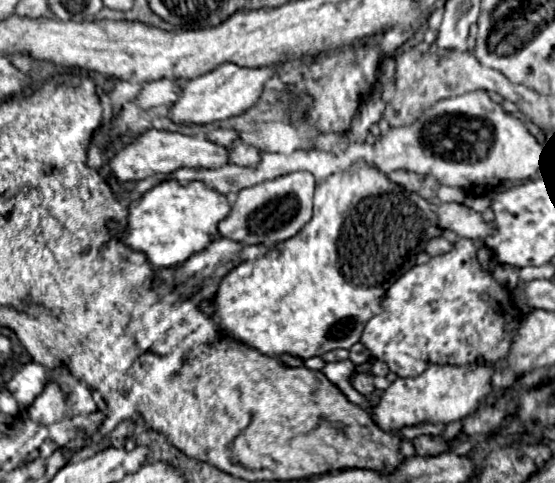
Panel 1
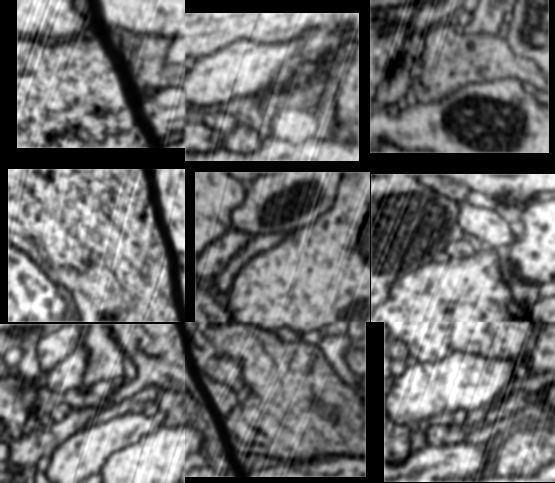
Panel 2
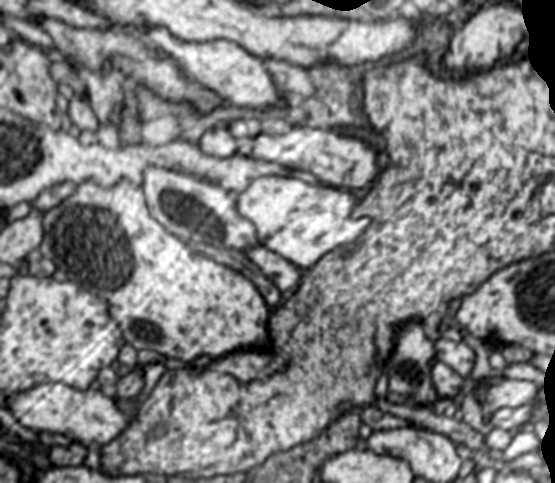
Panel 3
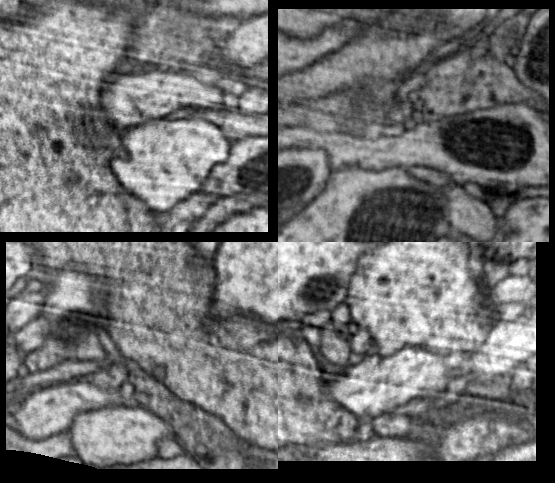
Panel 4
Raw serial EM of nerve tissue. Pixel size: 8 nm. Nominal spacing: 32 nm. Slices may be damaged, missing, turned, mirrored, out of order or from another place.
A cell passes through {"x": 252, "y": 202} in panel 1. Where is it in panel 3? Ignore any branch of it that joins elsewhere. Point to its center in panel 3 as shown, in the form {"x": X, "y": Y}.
{"x": 203, "y": 213}

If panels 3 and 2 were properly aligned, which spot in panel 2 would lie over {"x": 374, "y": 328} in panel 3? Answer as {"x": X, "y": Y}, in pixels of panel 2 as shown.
{"x": 145, "y": 316}

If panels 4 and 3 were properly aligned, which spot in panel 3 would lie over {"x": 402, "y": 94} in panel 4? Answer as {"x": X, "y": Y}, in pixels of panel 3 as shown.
{"x": 79, "y": 91}

